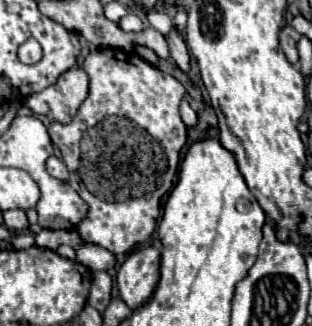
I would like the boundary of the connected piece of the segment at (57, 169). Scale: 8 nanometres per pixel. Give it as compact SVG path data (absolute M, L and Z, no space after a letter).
M50 155L50 159L46 161L46 167L48 167L48 173L52 175L52 177L58 177L58 179L68 179L68 169L66 169L66 165L62 163L62 159L58 159L56 155Z

